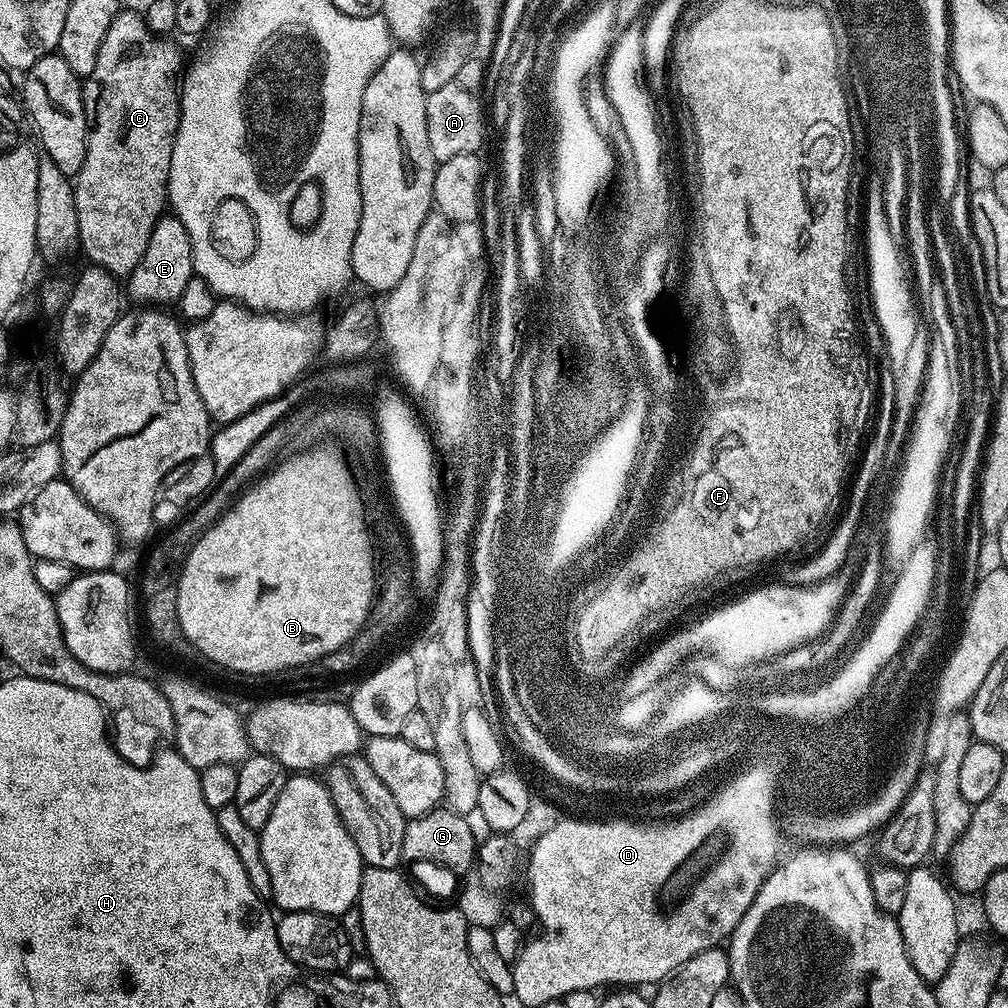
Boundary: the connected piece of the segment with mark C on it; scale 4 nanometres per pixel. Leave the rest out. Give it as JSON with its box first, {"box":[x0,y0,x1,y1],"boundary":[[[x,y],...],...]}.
{"box":[74,10,182,278],"boundary":[[[121,10],[116,13],[114,22],[110,22],[110,30],[106,30],[106,38],[102,38],[102,46],[98,50],[98,63],[94,70],[83,81],[84,113],[88,119],[88,141],[86,142],[86,158],[82,162],[82,170],[74,178],[76,189],[76,209],[78,210],[78,234],[83,255],[88,255],[93,265],[104,268],[117,278],[127,278],[136,269],[138,262],[142,262],[142,254],[146,254],[146,246],[150,242],[150,234],[154,226],[165,215],[168,204],[168,179],[170,178],[170,158],[174,154],[176,131],[180,121],[180,90],[182,87],[182,68],[180,72],[180,48],[175,39],[164,34],[157,34],[149,28],[139,11],[127,12]]]}

